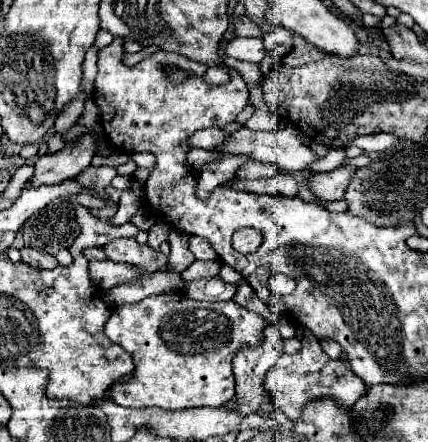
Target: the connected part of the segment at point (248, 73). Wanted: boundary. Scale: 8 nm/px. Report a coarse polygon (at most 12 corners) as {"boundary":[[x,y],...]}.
{"boundary":[[222,40],[219,54],[223,62],[242,75],[248,89],[262,78],[259,65],[238,61],[225,52]]}

